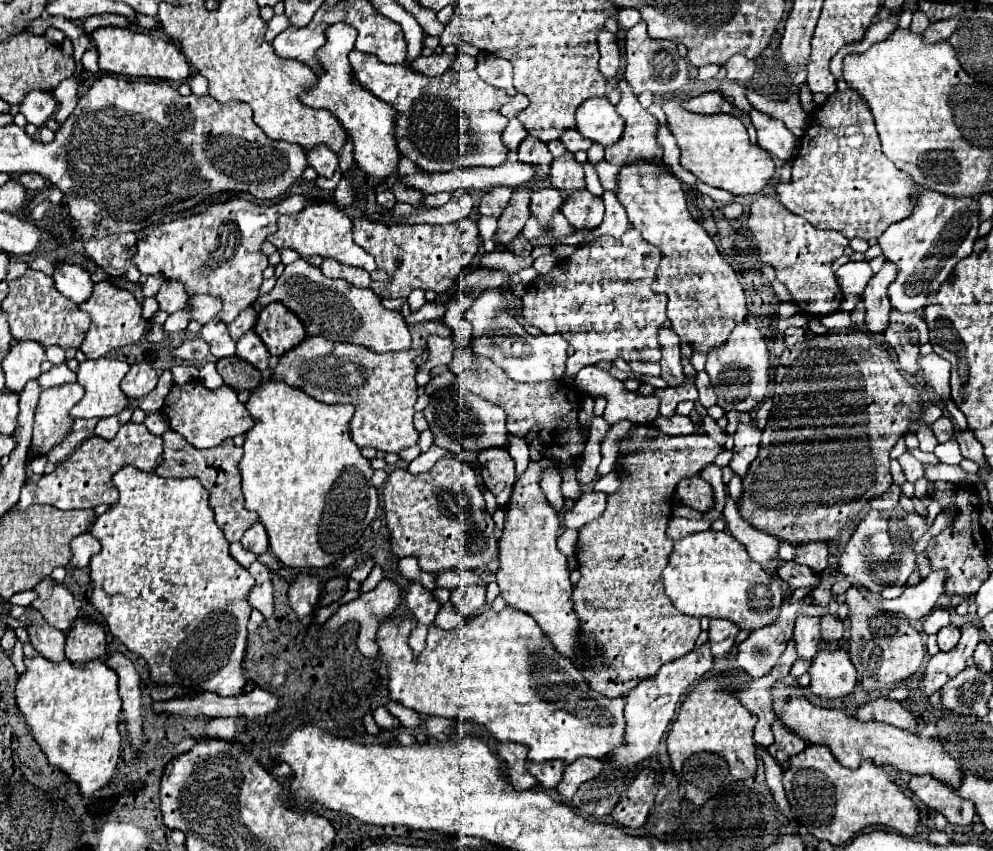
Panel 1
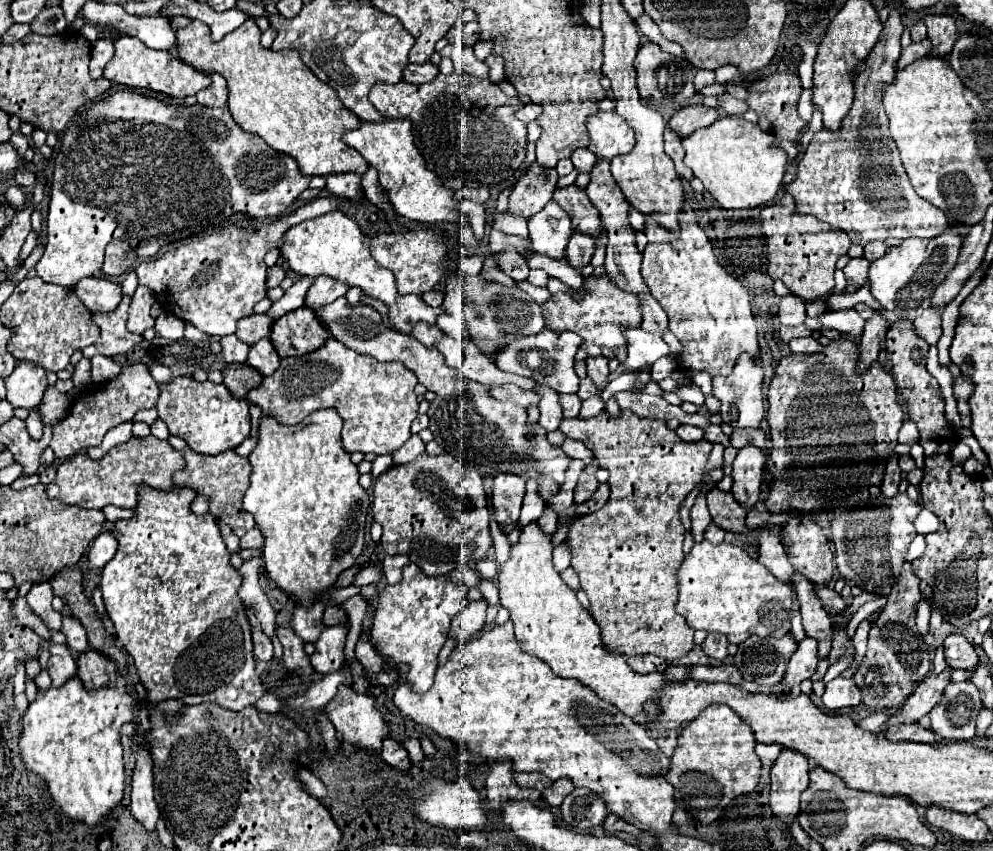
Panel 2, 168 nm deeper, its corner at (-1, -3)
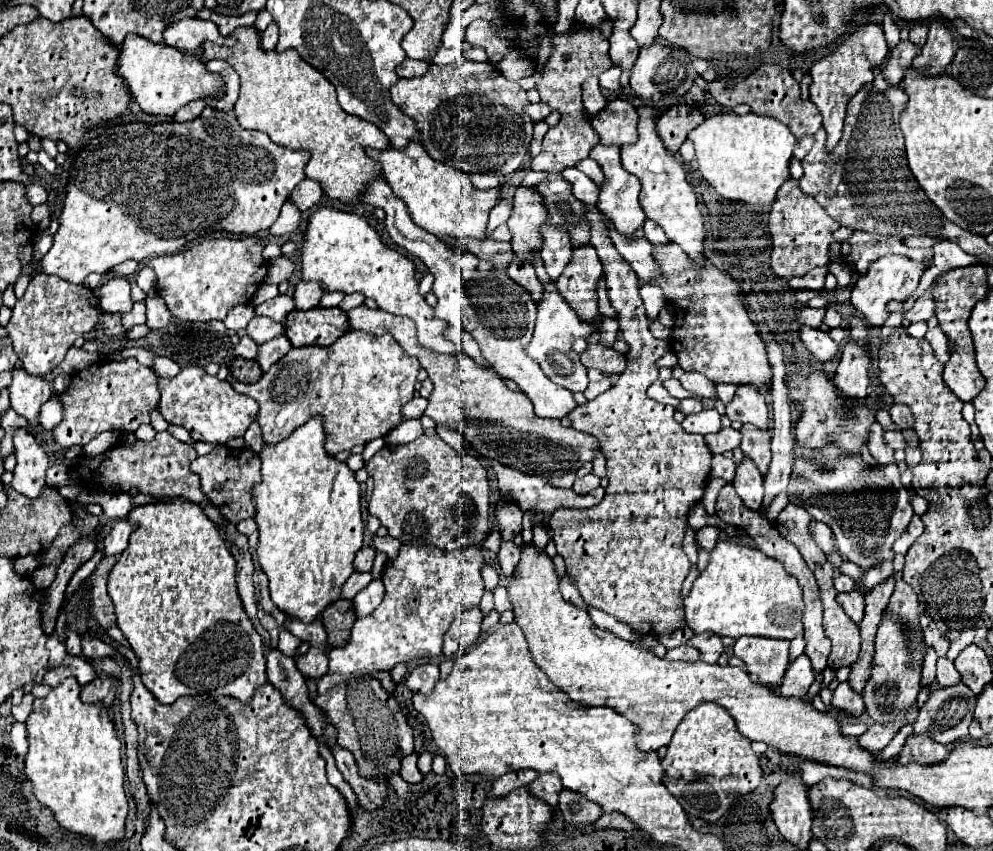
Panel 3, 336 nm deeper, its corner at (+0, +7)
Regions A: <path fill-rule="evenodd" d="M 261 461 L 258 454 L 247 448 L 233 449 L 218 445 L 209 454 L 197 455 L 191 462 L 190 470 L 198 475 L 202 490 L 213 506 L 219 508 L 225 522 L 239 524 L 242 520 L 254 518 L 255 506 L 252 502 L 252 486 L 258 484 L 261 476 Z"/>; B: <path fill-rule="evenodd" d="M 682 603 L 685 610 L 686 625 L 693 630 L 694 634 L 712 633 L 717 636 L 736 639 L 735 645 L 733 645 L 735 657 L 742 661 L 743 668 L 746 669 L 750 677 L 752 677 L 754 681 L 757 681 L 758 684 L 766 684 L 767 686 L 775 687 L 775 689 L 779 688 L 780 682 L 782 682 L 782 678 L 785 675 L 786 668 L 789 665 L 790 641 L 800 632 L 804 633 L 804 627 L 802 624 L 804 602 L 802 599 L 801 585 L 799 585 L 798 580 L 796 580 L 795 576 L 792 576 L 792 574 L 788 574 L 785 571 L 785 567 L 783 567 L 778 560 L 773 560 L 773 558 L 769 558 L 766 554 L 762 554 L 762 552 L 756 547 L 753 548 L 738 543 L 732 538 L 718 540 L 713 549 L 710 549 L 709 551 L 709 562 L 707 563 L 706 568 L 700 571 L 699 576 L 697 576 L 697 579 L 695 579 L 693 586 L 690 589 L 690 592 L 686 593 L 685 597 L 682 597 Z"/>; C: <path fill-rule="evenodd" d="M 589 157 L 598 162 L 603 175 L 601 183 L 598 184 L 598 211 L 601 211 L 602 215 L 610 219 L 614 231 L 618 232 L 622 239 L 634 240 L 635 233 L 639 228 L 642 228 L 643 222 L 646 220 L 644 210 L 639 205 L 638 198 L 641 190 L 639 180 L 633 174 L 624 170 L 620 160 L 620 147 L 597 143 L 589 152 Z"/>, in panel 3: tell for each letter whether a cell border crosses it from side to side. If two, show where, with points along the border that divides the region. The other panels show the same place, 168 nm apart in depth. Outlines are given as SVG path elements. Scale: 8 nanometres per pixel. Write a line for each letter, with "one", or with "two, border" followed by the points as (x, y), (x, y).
A: one
B: two, border (736, 639), (741, 635), (760, 635), (790, 640)
C: one

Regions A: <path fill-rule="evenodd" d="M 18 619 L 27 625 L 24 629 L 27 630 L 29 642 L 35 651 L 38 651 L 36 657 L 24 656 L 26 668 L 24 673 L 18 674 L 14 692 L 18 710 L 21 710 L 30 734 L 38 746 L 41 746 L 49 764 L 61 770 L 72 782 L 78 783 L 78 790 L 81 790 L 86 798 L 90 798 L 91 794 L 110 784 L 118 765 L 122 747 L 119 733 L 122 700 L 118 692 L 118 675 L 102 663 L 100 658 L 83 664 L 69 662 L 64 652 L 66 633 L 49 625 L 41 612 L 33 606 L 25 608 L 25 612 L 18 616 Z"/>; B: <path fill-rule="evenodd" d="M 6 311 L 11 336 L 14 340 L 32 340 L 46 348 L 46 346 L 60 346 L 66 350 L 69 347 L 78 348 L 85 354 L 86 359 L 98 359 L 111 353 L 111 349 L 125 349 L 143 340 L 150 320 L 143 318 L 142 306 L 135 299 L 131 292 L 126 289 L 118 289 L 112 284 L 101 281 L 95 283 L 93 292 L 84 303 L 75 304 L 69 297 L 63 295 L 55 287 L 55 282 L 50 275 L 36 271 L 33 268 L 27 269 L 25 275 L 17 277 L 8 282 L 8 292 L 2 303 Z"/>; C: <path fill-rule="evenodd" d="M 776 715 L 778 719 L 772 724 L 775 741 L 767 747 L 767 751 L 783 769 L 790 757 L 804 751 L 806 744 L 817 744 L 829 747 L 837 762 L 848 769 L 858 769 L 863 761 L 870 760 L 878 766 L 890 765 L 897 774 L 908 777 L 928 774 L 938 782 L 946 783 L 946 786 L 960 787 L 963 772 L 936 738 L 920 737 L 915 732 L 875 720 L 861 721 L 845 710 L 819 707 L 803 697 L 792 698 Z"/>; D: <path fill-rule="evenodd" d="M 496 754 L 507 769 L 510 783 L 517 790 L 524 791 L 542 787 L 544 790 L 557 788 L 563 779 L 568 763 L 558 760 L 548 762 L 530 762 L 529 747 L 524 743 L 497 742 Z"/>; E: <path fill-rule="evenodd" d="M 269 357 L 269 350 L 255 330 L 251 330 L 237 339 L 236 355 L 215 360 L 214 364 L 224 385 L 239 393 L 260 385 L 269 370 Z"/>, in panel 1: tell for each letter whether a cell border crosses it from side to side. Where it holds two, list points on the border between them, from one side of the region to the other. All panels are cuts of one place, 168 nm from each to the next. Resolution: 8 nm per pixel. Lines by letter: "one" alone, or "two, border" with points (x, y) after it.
A: two, border (38, 653), (54, 661), (61, 661), (66, 658)
B: two, border (78, 304), (89, 317), (88, 329), (80, 346)
C: two, border (778, 719), (797, 733), (806, 743)
D: two, border (528, 760), (525, 768), (536, 779), (539, 786)
E: two, border (235, 355), (247, 360), (264, 373)

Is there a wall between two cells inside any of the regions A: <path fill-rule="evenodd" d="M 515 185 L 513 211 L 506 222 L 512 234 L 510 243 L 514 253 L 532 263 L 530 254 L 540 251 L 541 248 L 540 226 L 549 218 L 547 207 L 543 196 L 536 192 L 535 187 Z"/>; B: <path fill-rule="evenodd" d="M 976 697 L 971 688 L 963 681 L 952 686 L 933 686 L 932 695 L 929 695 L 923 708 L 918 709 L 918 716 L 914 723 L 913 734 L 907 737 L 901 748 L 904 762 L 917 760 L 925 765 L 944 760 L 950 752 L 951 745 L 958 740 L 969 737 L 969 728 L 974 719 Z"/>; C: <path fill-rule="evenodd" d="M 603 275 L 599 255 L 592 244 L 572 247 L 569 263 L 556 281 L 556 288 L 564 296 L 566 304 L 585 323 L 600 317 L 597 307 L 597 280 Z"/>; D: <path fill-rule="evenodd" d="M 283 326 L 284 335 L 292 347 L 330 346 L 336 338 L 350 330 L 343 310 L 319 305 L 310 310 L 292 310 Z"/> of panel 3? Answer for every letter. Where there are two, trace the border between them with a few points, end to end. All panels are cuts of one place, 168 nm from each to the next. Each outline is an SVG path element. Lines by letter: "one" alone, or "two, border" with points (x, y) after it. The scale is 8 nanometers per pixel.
A: one
B: two, border (915, 733), (927, 732), (935, 740), (950, 746)
C: one
D: one

